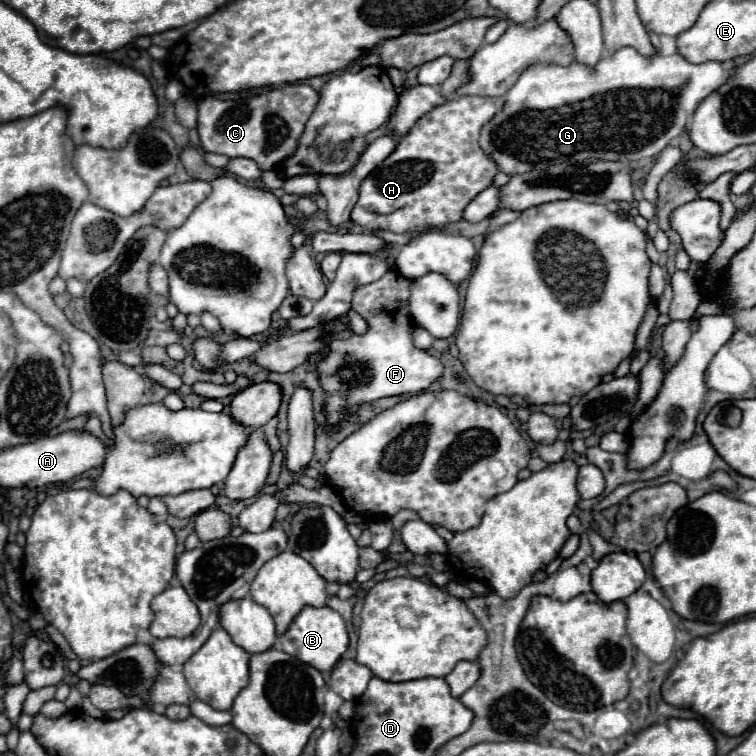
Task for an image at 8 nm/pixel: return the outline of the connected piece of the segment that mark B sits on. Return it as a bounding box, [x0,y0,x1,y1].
[280,607,348,671]

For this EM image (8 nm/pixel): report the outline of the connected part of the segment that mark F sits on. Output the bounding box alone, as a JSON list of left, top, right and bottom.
[318,271,442,429]

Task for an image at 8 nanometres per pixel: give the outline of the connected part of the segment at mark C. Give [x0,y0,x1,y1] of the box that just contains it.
[198,83,320,169]

